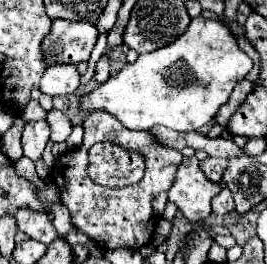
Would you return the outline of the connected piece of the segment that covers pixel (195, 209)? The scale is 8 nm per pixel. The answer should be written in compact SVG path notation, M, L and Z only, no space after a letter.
M183 158L175 184L169 190L169 200L177 204L183 216L193 224L199 226L211 214L211 200L221 192L221 186L207 180L199 168L199 160Z

